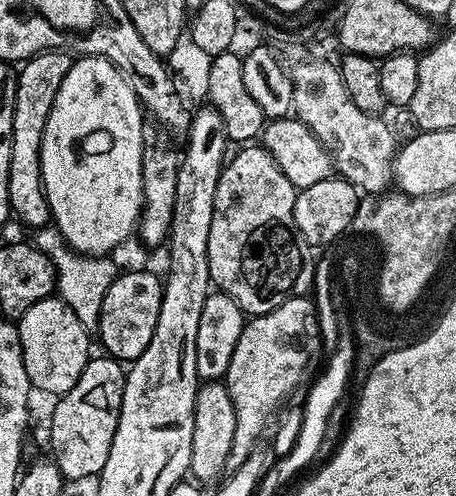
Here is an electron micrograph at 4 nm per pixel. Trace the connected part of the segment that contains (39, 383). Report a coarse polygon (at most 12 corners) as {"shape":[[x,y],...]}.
{"shape":[[57,295],[16,322],[34,390],[60,395],[91,360],[91,334]]}

